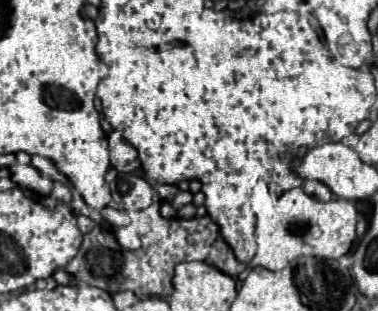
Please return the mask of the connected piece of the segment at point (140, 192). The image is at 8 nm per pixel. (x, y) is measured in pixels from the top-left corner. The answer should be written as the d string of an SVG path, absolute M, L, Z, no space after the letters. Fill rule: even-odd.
M140 177L140 181L134 185L134 189L130 189L130 193L124 195L124 209L134 209L134 211L146 209L154 201L156 201L154 185L150 185L146 179Z

